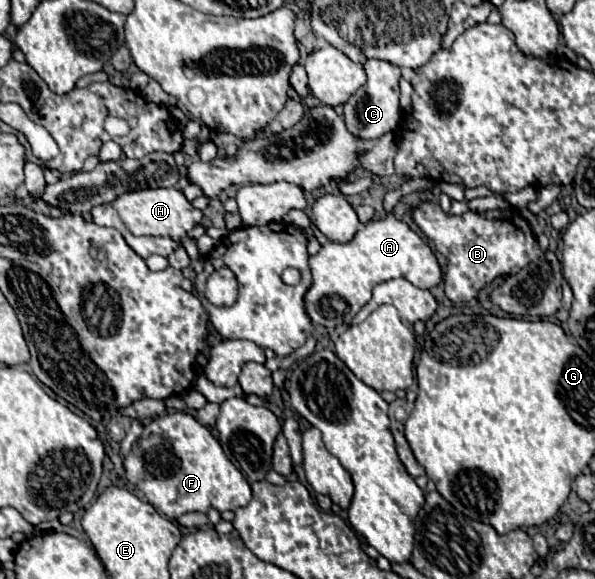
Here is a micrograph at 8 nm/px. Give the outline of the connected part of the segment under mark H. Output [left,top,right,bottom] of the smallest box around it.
[112,189,204,259]

